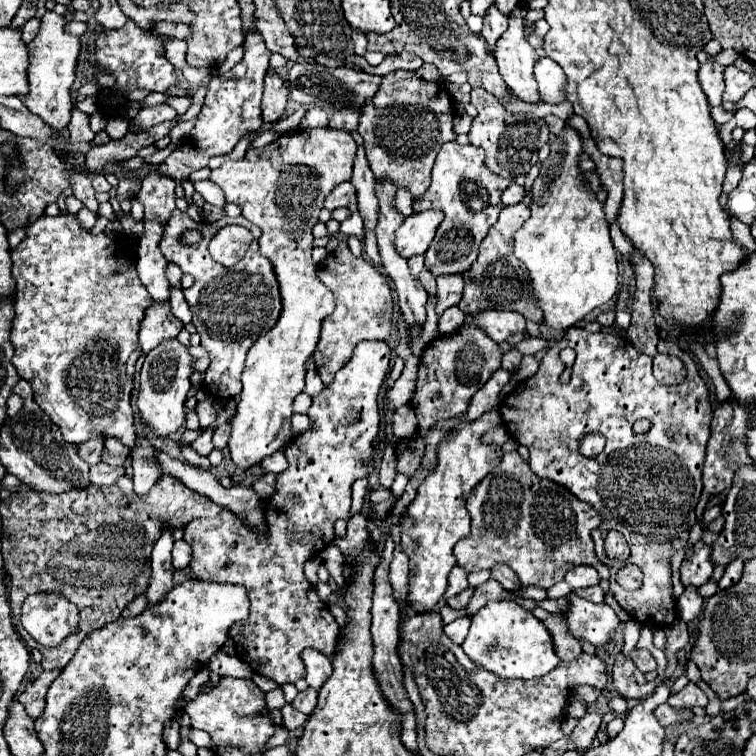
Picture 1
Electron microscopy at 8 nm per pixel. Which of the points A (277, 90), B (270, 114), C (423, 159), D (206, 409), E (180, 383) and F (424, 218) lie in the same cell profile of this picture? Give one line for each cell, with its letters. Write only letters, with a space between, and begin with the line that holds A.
A B
C
D
E
F

